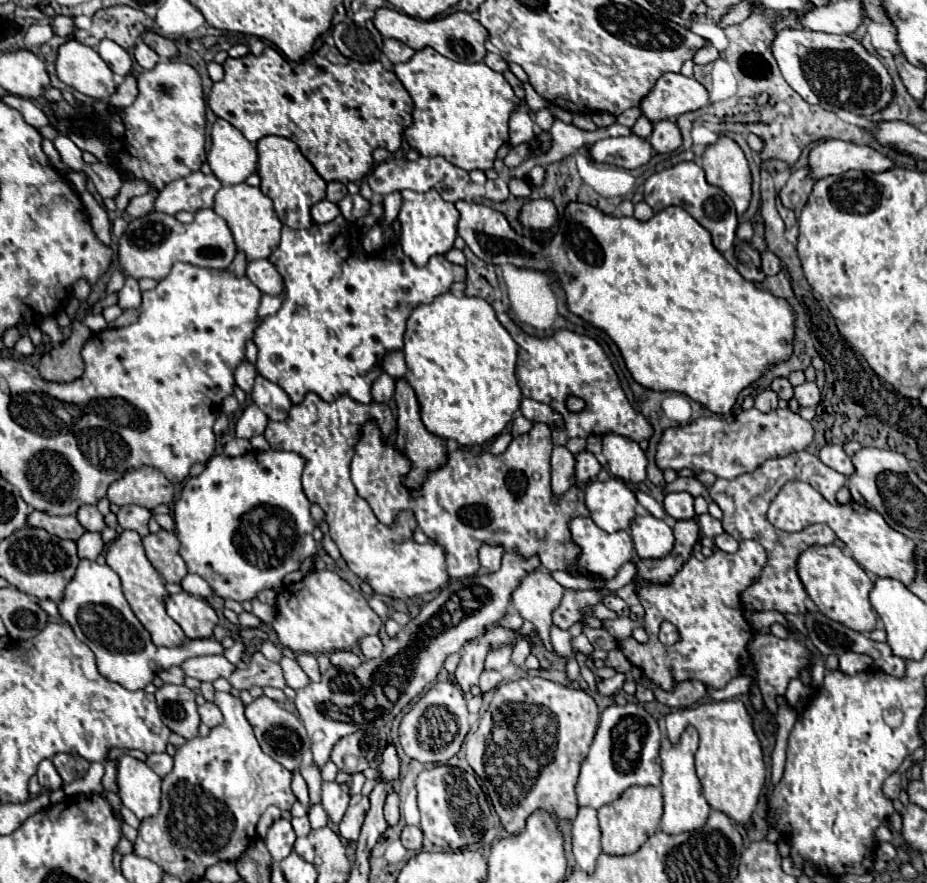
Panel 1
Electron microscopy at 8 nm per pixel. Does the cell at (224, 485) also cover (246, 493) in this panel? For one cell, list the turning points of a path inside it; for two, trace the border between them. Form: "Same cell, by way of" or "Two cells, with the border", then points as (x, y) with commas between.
Same cell, by way of (236, 484)

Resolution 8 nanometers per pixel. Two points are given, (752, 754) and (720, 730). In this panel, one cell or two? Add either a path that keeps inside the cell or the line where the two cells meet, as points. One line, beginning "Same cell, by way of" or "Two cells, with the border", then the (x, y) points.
Same cell, by way of (738, 737)

